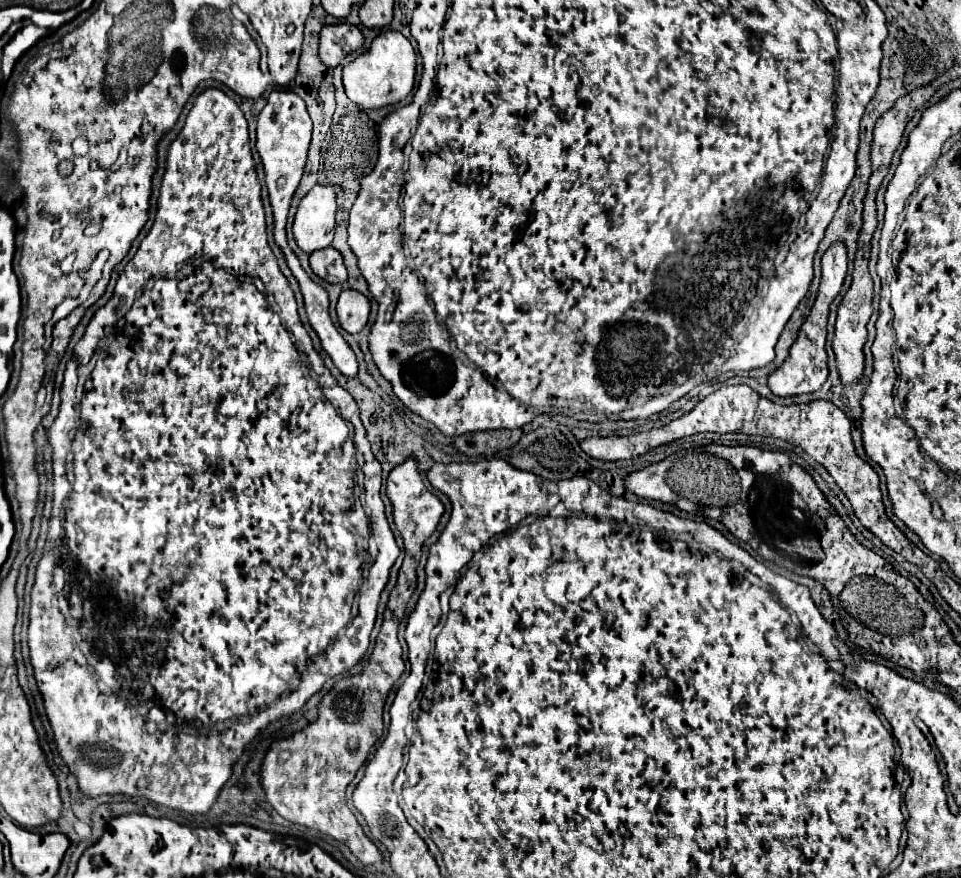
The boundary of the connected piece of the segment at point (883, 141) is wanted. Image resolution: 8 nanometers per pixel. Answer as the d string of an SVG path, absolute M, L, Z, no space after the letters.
M923 85L919 89L913 89L905 97L897 99L895 105L883 113L873 131L873 143L871 143L871 167L873 169L885 169L891 163L891 157L901 143L907 119L915 113L917 107L921 107L929 97L933 95L933 87Z

